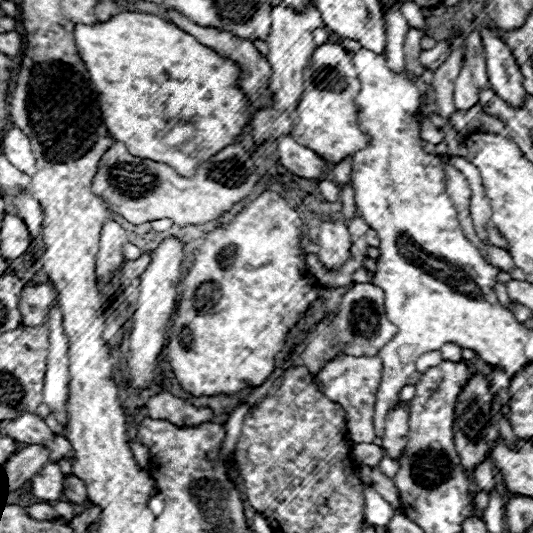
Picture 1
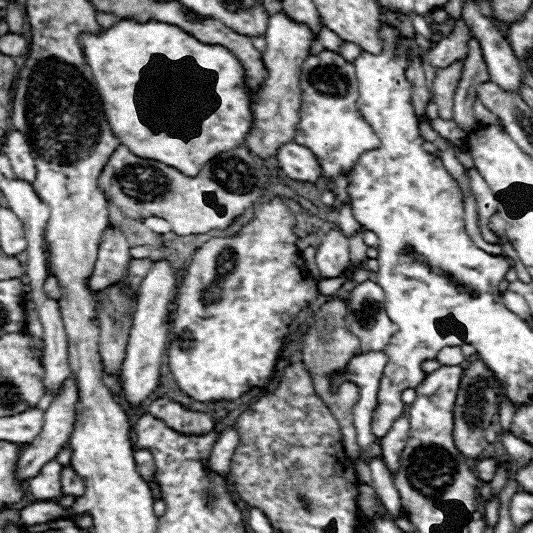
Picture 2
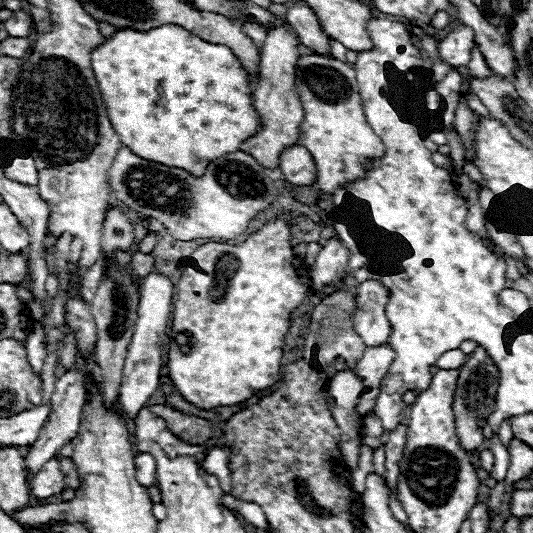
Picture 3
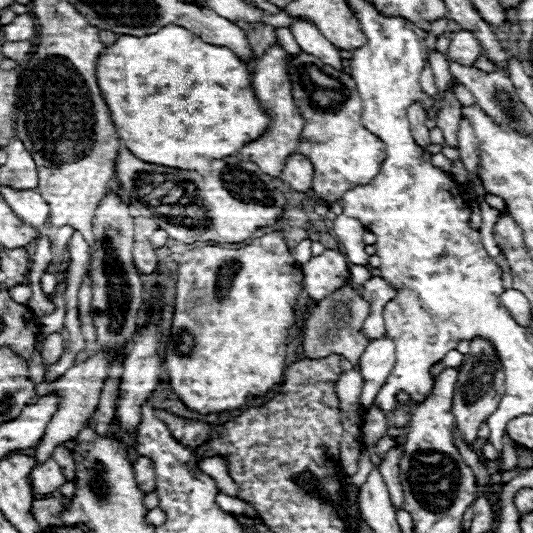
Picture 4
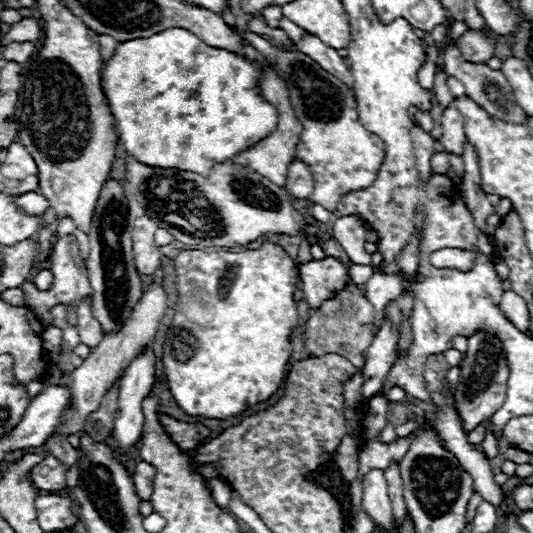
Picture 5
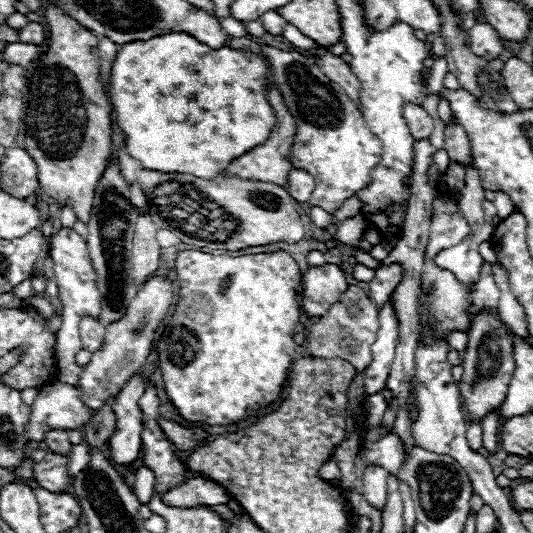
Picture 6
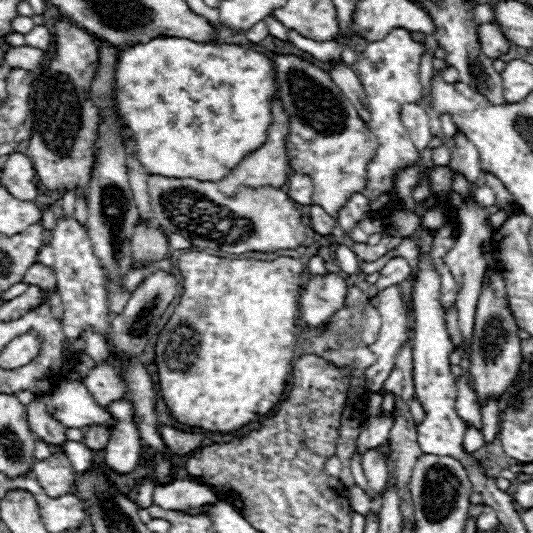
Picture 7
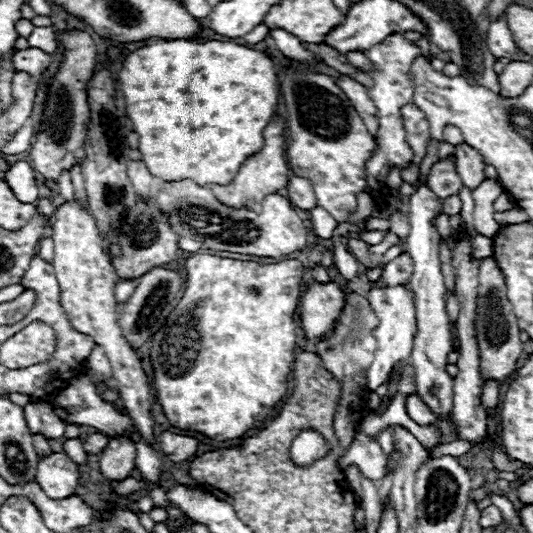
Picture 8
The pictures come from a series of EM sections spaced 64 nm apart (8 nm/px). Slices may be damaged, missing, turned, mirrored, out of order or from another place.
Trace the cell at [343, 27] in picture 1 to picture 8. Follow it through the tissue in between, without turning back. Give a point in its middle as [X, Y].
[308, 13]

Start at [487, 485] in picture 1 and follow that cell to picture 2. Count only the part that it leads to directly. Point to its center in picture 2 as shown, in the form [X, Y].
[485, 469]

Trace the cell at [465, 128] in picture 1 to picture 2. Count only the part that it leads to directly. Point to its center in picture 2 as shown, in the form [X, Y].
[482, 115]

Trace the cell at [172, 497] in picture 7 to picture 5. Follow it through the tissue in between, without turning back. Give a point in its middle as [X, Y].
[221, 494]

